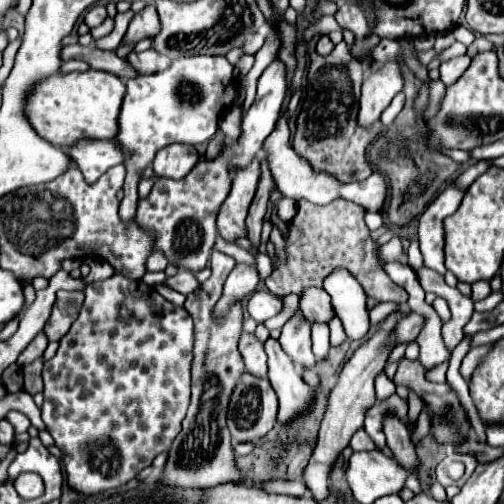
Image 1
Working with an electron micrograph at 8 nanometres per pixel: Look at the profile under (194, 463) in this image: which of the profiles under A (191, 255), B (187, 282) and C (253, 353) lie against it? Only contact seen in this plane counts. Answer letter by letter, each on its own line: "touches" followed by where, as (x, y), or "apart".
A: touches (210, 256)
B: touches (194, 291)
C: touches (240, 353)

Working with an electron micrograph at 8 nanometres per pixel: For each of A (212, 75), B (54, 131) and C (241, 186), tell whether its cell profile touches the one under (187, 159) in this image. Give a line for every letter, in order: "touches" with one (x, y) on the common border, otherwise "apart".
A: touches (168, 146)
B: apart
C: apart

